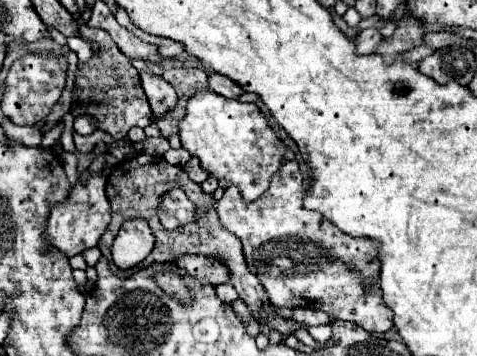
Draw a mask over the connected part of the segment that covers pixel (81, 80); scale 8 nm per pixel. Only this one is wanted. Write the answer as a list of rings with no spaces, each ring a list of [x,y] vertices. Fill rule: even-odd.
[[[85,26],[83,38],[95,40],[99,44],[99,52],[89,62],[77,64],[77,78],[75,78],[75,106],[71,114],[77,116],[91,116],[97,120],[97,128],[111,134],[115,140],[123,140],[133,126],[149,126],[151,108],[147,96],[141,88],[139,72],[133,68],[131,60],[121,54],[115,46],[111,36],[105,30],[95,30]]]

